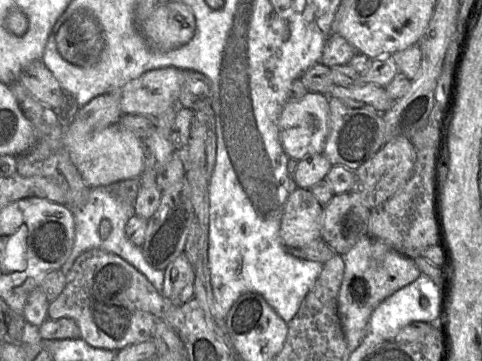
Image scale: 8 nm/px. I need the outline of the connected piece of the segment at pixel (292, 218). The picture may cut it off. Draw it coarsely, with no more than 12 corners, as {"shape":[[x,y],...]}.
{"shape":[[295,187],[281,220],[285,247],[321,238],[324,206]]}

